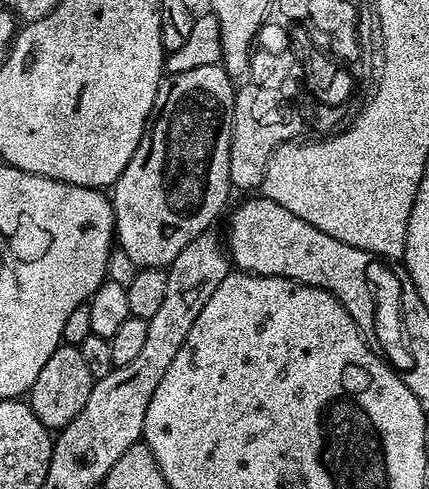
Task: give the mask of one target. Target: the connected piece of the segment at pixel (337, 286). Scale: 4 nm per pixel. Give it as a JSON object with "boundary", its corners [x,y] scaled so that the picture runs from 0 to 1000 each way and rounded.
{"boundary":[[[601,397],[594,409],[573,409],[536,442],[536,499],[531,491],[531,524],[548,550],[587,556],[594,564],[653,564],[669,573],[688,573],[697,581],[727,583],[732,589],[769,597],[811,636],[814,648],[830,661],[832,675],[851,691],[853,701],[874,706],[876,691],[876,620],[867,609],[867,589],[855,573],[858,532],[862,517],[834,505],[811,503],[755,479],[751,470],[725,462],[709,448],[695,446],[676,429],[664,429],[643,413]]]}

